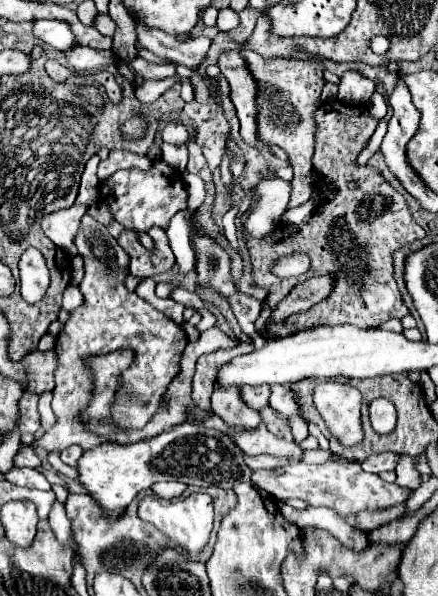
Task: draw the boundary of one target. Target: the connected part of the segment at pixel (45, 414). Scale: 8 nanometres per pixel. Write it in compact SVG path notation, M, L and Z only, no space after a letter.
M44 393L40 397L40 405L38 405L38 411L40 411L40 417L42 417L42 427L46 431L54 427L54 411L50 407L50 401L52 401L52 393Z

